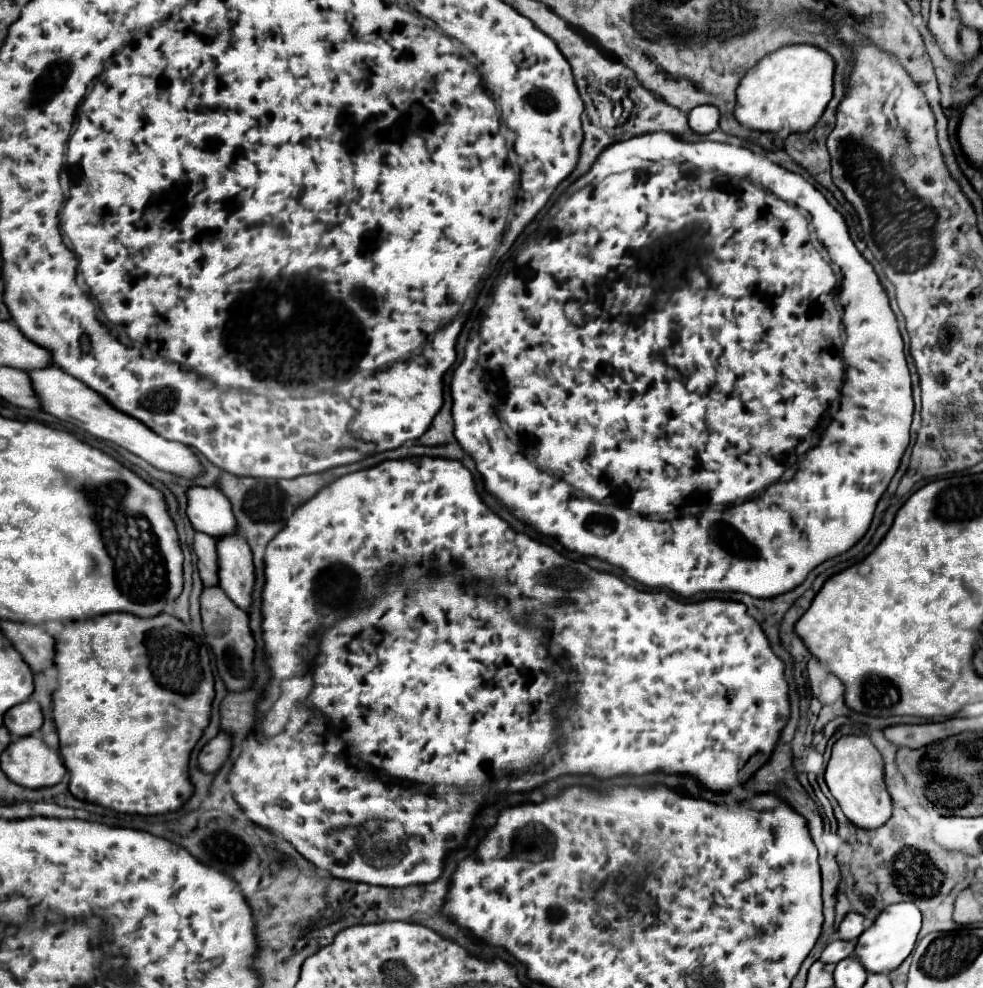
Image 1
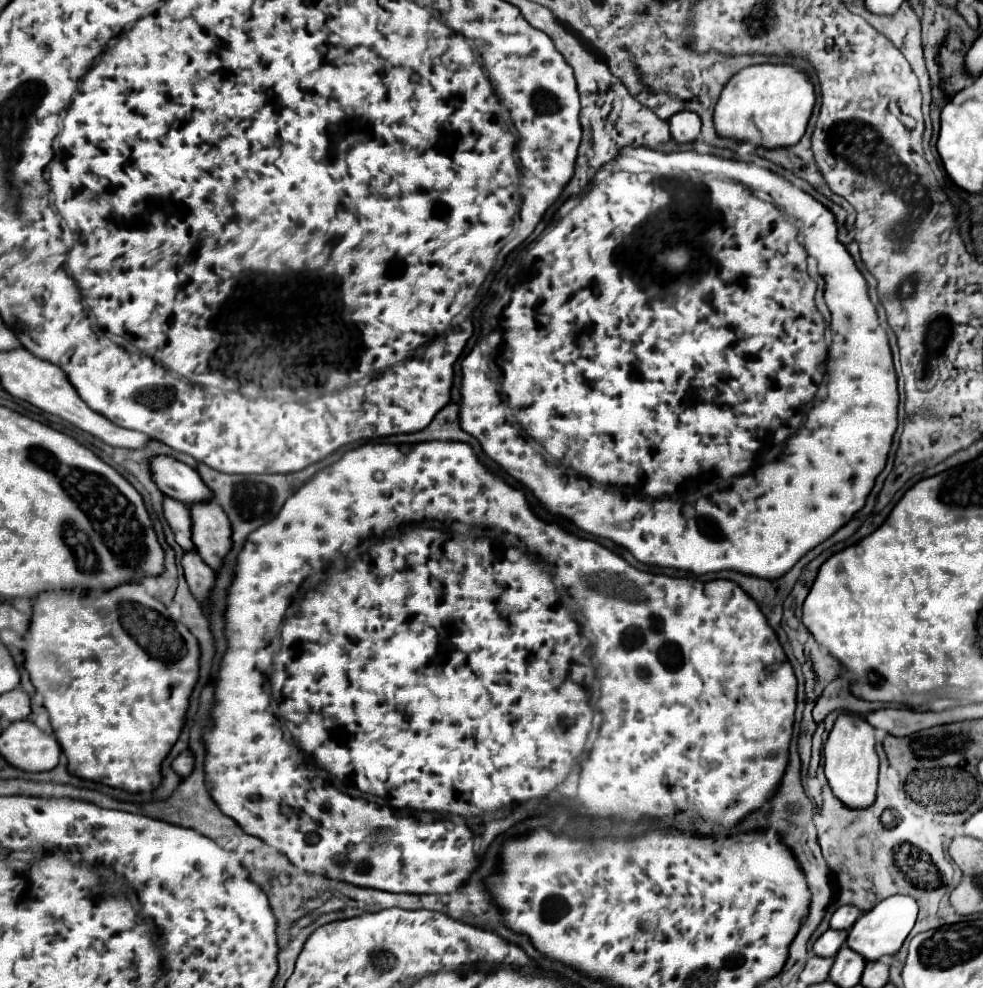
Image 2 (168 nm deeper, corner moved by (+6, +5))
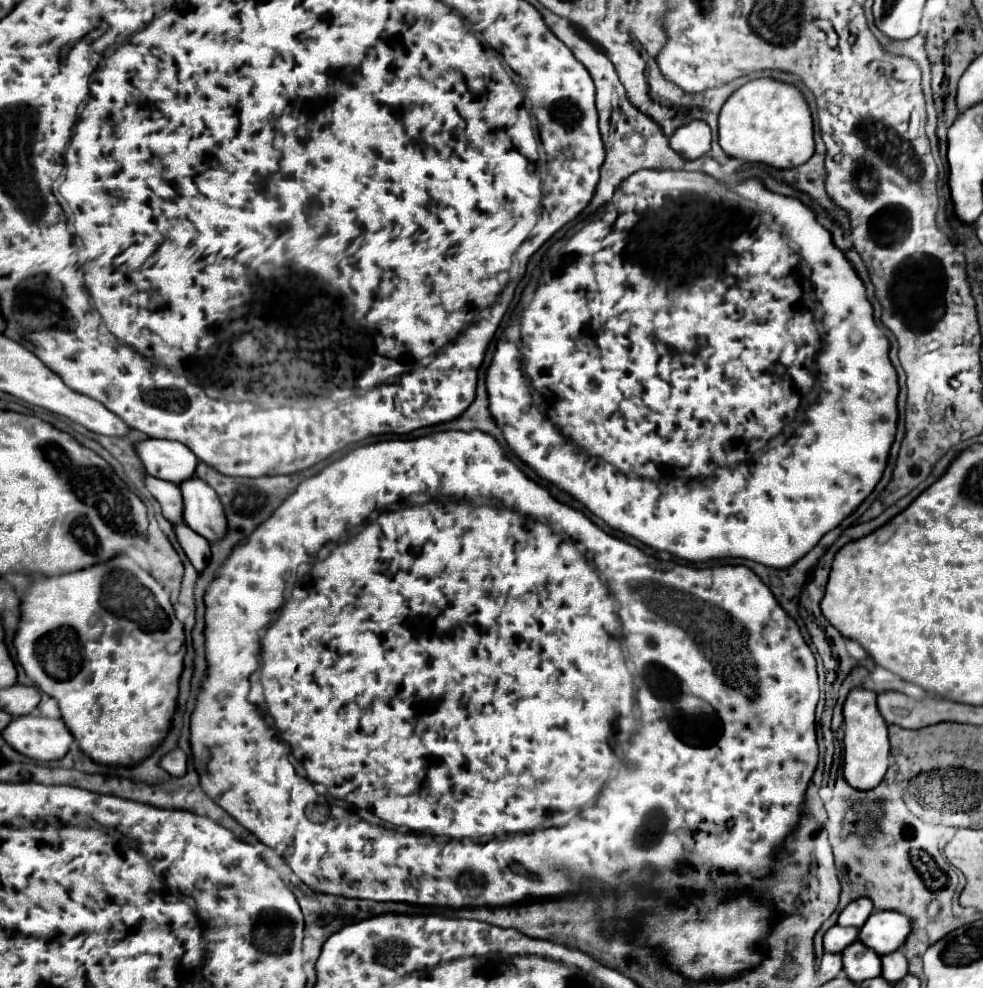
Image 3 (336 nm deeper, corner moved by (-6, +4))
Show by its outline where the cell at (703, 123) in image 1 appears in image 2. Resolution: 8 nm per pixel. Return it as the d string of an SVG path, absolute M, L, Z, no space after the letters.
M681 111L669 119L669 131L671 131L675 143L679 143L679 145L693 143L695 139L699 139L701 119L697 117L697 113Z

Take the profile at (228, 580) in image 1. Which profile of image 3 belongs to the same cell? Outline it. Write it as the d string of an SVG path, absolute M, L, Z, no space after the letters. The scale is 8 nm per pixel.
M191 478L179 488L183 492L183 514L187 526L201 534L207 542L223 540L229 526L217 492L201 482L201 478Z

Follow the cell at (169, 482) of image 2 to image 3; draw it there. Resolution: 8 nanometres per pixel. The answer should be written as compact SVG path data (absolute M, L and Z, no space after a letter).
M157 438L139 442L137 454L143 460L145 470L153 478L161 478L177 486L193 478L195 468L199 464L195 454L181 442L169 442L169 440L157 440Z

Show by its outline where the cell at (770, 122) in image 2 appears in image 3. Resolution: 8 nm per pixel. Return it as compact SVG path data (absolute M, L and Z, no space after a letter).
M757 78L743 84L725 102L719 114L719 144L733 156L747 162L761 162L775 168L799 166L813 156L813 120L803 92L777 78Z

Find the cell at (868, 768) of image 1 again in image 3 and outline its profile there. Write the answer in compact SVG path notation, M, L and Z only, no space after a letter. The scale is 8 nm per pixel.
M855 688L847 696L843 706L845 716L845 738L843 738L843 776L849 786L857 790L873 790L885 778L885 772L891 764L891 750L887 740L887 724L877 710L877 694Z

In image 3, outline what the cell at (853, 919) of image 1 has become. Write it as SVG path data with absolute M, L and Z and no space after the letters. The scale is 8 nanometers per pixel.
M857 898L839 914L839 926L861 928L871 912L873 912L873 902L869 902L869 898Z

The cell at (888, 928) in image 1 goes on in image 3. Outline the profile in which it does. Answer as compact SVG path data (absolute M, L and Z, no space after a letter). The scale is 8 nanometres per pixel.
M897 910L871 912L865 926L859 930L859 940L875 950L879 956L891 954L905 944L905 938L911 934L913 920Z

